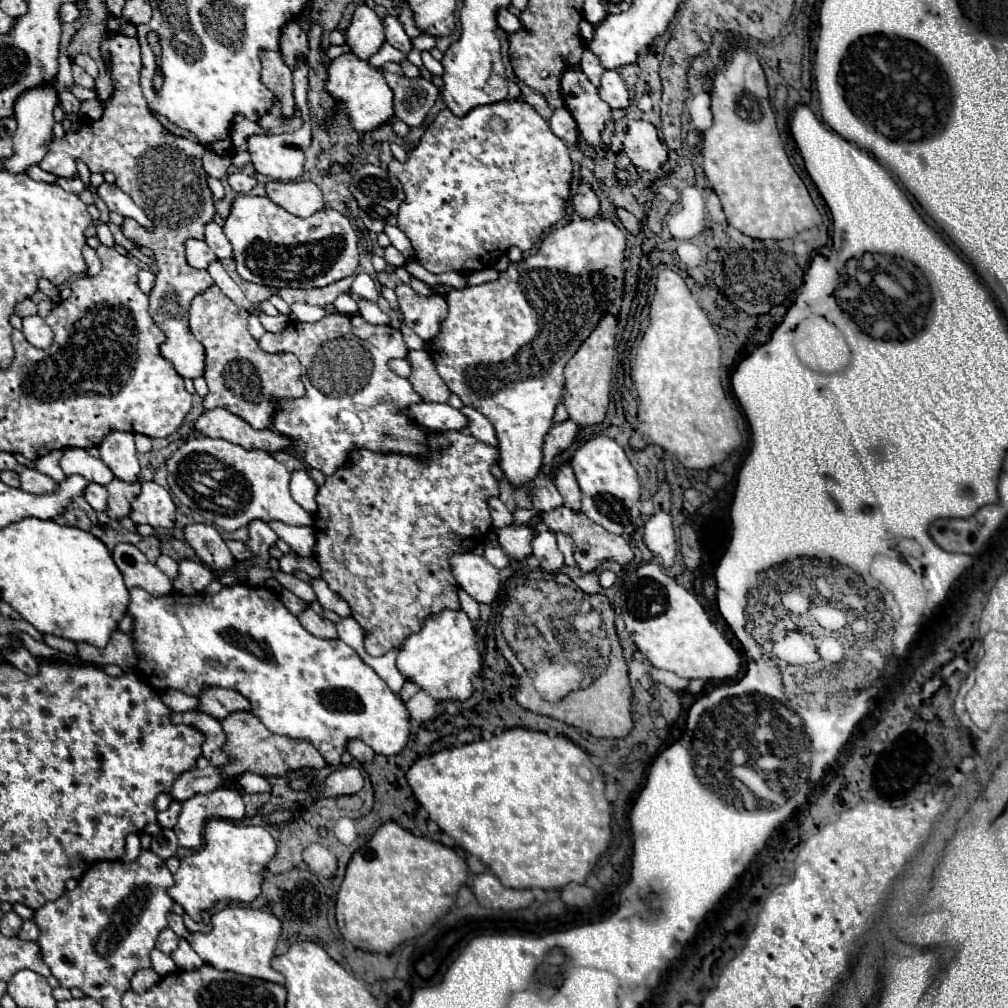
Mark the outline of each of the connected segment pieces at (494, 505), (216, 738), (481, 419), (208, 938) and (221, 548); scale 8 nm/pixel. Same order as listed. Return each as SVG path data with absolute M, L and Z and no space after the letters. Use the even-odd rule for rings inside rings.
M490 497L488 499L488 509L490 509L490 515L492 515L492 527L494 529L508 527L514 521L512 513L506 509L506 505L498 497Z
M188 711L188 713L170 713L172 721L178 725L190 725L194 729L198 729L204 735L204 743L202 743L202 755L212 763L212 765L226 765L230 759L226 759L226 753L222 751L226 735L222 731L222 725L218 719L206 715L206 713L198 713L198 711Z
M462 407L462 411L466 411L466 417L470 419L470 425L468 425L470 433L478 441L482 441L486 445L492 445L492 447L498 447L498 439L496 439L496 431L494 431L492 423L482 413L474 411L472 407Z
M228 905L212 915L212 931L210 933L192 933L190 945L202 957L204 963L208 963L216 969L236 971L236 973L244 973L244 975L250 975L256 979L284 985L282 973L278 973L270 967L280 933L282 933L282 923L274 913L250 909L250 907Z
M202 523L188 525L184 529L184 535L186 535L188 545L196 551L196 557L202 563L206 563L208 567L226 571L236 563L234 555L230 553L230 549L224 543L224 539L212 525L202 525Z

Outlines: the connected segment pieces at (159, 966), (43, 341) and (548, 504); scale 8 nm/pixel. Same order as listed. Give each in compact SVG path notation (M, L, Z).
M154 949L150 957L152 957L152 969L154 969L160 977L166 977L166 975L170 975L170 973L176 971L176 963L172 961L170 955L164 955L162 951Z
M38 315L24 317L22 323L24 323L22 333L34 347L48 349L52 345L52 329L46 325L46 321L42 317L38 317Z
M538 473L536 479L530 483L530 491L534 491L532 511L552 511L562 507L562 495L558 493L552 479L542 479L542 473Z

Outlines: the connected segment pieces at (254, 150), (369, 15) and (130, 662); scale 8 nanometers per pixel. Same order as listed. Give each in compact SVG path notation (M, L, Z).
M310 125L294 133L284 135L256 135L248 139L248 151L252 155L252 163L260 175L268 175L274 181L294 181L304 173L304 151L310 145Z
M358 5L352 23L346 29L346 39L354 55L358 55L360 59L368 59L378 53L382 43L386 43L384 23L370 7Z
M116 631L104 649L98 649L98 647L86 645L86 643L78 643L78 649L80 649L80 657L96 667L118 665L124 673L130 673L132 667L138 663L138 655L132 649L130 631L128 633Z

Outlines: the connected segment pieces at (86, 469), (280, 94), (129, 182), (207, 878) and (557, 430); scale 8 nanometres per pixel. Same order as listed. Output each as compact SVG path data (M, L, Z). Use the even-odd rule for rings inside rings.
M66 449L60 467L66 475L82 475L89 482L95 482L100 485L107 485L114 475L112 471L102 463L102 459L88 455L86 449Z
M260 49L260 59L262 59L261 82L273 91L277 98L282 99L284 117L292 117L296 111L296 103L294 103L290 67L286 65L280 51Z
M116 33L108 35L100 45L106 45L114 87L114 95L106 105L104 117L80 125L76 133L66 133L64 139L52 139L40 167L58 177L76 177L76 161L82 159L92 173L114 173L116 185L152 219L154 231L146 231L136 221L124 221L122 231L136 245L144 245L154 251L158 273L154 289L150 291L150 315L154 315L158 327L166 331L162 355L174 363L174 369L182 377L196 379L204 375L204 347L190 331L188 309L192 299L210 289L214 281L208 271L188 265L184 243L188 239L204 239L204 227L216 213L208 175L202 167L204 147L168 133L150 113L138 81L138 73L142 69L138 39L126 39Z
M212 819L204 829L204 845L200 851L180 859L180 869L174 873L176 883L170 887L170 897L182 905L192 919L218 901L252 903L262 893L264 871L274 855L276 841L264 827L246 827L226 819Z
M564 421L560 425L554 425L544 441L544 459L542 459L542 473L552 477L554 473L554 459L562 455L574 441L578 427L570 421Z

